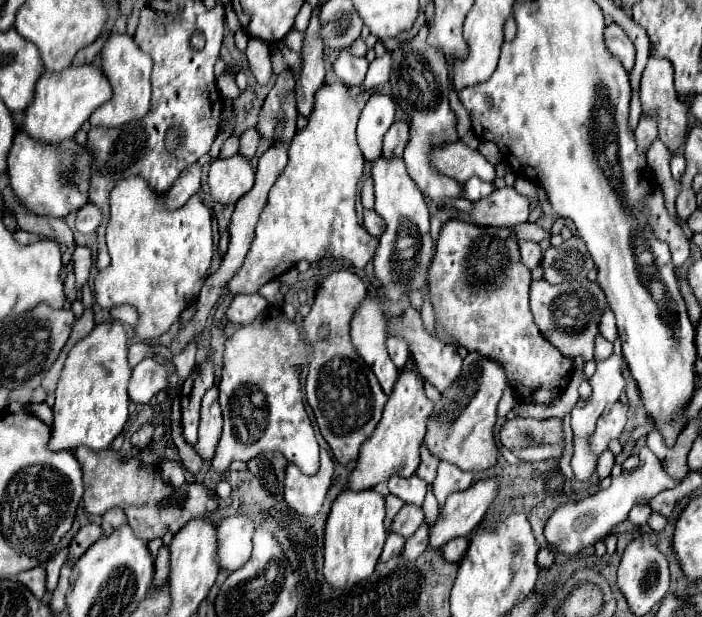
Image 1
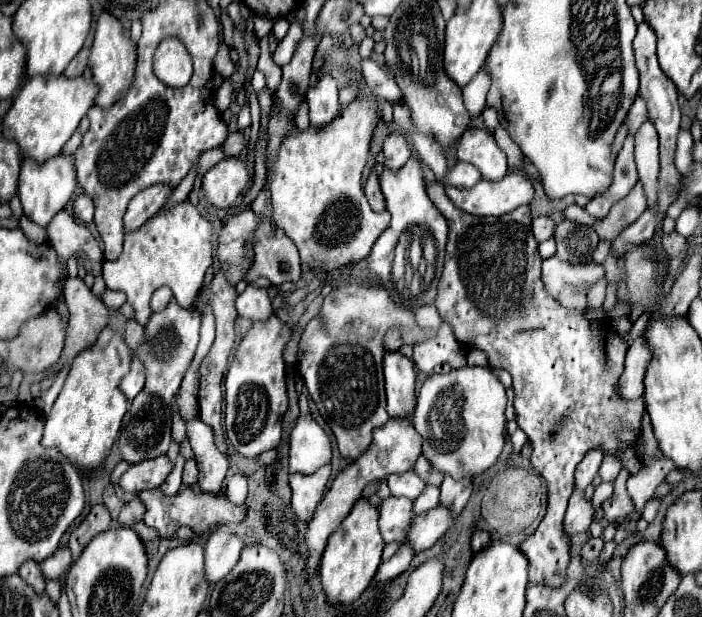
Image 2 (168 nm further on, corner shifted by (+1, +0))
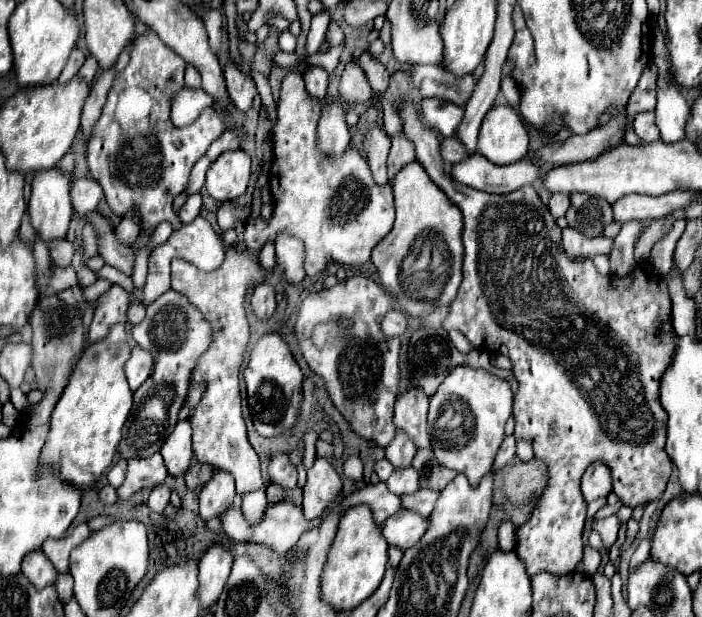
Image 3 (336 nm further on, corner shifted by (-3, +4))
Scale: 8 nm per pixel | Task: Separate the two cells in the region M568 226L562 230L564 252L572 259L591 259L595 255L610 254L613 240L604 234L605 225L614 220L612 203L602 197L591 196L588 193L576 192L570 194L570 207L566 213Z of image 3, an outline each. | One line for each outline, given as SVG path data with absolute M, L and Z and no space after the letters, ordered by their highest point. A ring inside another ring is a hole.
M588 193L570 194L570 207L566 213L568 226L593 237L604 232L605 225L614 220L612 203Z
M570 226L562 230L564 252L572 259L593 260L595 255L610 254L613 248L613 240L606 237L604 233L590 237Z

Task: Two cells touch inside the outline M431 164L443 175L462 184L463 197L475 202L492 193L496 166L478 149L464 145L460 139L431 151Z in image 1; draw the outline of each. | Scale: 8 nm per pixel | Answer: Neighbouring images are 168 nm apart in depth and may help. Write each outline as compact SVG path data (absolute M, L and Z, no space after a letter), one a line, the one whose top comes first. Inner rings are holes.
M460 139L435 147L430 160L433 168L460 184L473 176L489 183L496 177L496 166L480 150L464 145Z
M473 176L462 184L463 197L475 202L488 196L489 193L492 193L493 188L495 188L493 183L480 180L478 176Z

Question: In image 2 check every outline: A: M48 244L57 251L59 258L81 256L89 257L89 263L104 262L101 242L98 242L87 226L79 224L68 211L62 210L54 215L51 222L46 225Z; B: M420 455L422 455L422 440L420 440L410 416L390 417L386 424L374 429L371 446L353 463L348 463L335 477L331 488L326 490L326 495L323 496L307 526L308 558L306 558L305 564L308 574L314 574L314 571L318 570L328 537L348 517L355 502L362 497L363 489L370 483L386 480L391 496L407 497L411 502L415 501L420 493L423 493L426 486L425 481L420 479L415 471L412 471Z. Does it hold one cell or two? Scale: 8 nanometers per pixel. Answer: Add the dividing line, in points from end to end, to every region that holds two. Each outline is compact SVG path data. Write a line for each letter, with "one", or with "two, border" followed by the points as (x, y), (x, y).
A: one
B: two, border (411, 470), (392, 473), (386, 480)

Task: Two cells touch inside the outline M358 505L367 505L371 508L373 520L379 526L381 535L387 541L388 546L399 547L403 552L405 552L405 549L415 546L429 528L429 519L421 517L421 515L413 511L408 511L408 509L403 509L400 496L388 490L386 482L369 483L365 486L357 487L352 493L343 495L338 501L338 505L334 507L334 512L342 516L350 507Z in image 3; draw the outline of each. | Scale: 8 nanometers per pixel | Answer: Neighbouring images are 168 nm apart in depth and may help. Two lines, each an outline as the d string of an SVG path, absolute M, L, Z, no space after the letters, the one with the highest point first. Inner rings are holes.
M386 482L357 487L352 493L343 495L334 507L334 512L342 516L350 507L367 505L371 508L373 520L382 527L387 517L402 509L400 496L388 490Z
M402 508L387 517L380 531L388 546L399 547L405 552L405 549L415 546L421 540L428 528L428 518Z

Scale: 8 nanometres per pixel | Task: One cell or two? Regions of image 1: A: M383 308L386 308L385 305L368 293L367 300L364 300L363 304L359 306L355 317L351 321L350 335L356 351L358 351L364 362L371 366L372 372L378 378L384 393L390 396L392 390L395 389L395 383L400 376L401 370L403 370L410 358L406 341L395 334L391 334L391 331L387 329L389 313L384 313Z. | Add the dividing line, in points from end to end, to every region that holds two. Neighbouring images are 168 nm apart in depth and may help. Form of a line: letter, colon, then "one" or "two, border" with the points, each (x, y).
A: two, border (391, 334), (386, 339), (385, 346), (389, 357), (400, 370)

